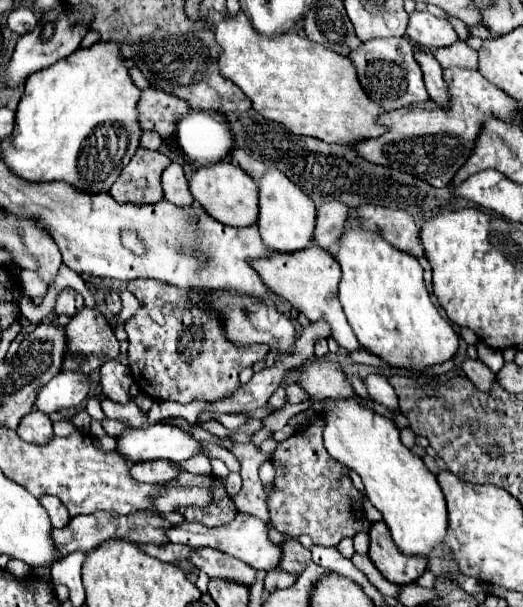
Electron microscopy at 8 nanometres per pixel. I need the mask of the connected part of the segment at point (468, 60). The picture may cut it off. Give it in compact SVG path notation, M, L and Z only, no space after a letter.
M410 41L410 45L418 51L430 53L436 57L436 61L446 67L478 67L478 53L466 45L466 41L456 41L450 47L426 47L420 43Z

